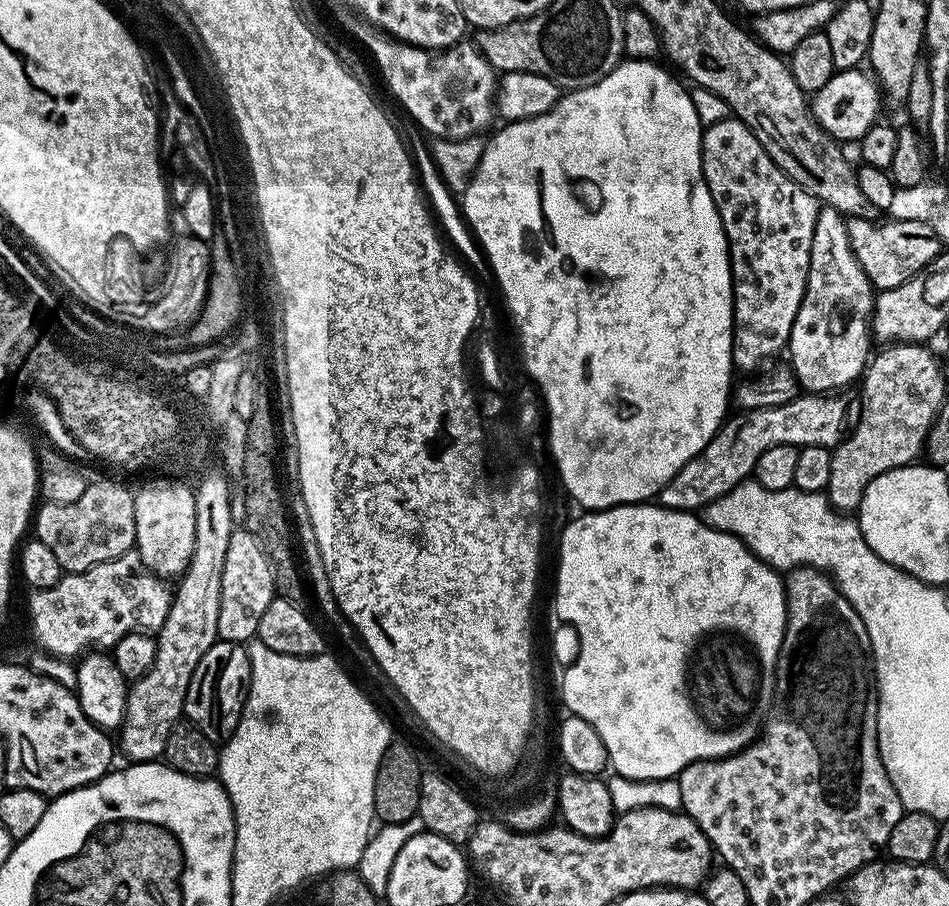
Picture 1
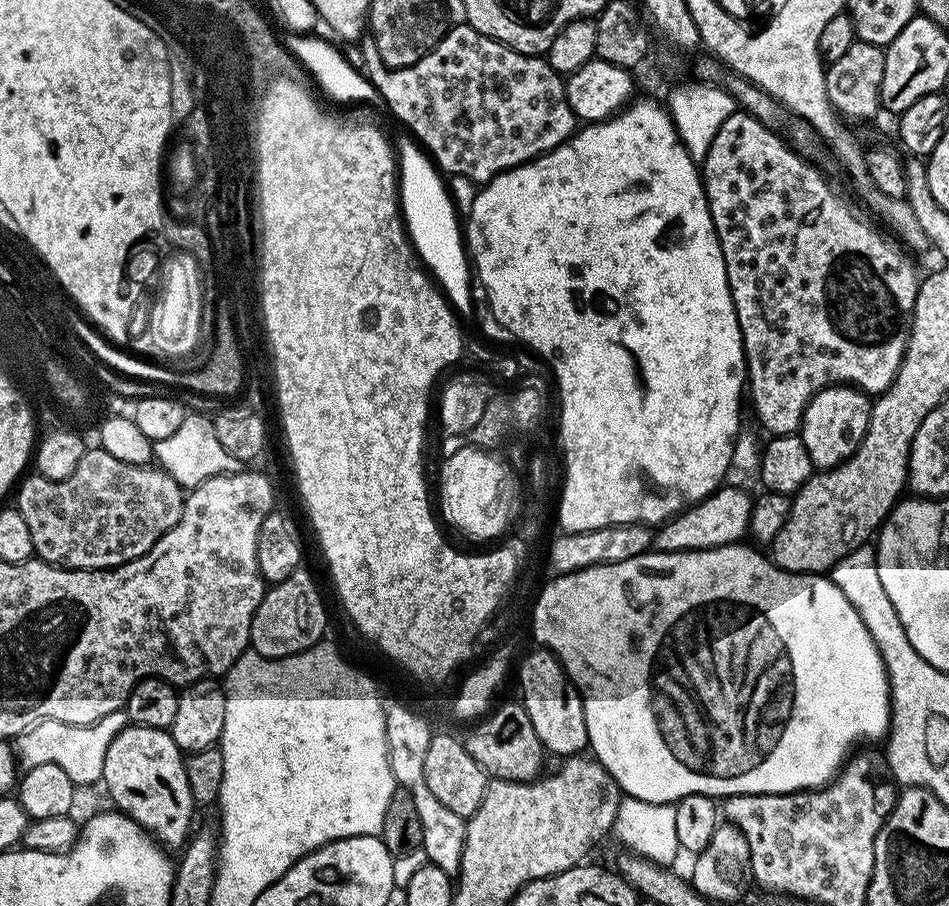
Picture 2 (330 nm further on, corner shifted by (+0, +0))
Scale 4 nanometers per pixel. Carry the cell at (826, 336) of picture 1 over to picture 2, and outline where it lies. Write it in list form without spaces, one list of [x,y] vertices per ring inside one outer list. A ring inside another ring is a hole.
[[[833,384],[808,403],[800,419],[799,436],[810,454],[813,469],[836,468],[850,459],[860,448],[868,429],[873,401],[869,393],[846,384]]]

